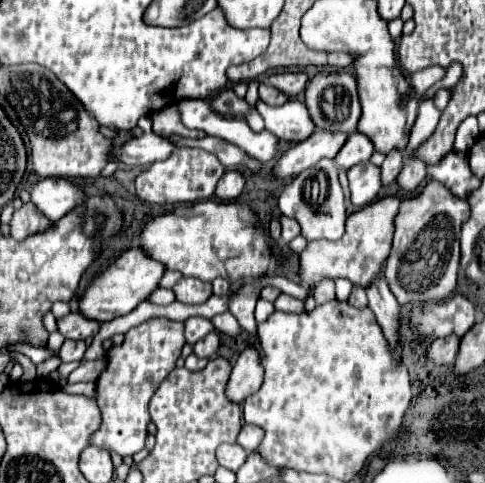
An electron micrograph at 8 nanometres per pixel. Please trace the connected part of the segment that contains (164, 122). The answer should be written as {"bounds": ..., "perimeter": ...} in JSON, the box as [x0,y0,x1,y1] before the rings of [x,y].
{"bounds":[151,103,205,139],"perimeter":[[[169,103],[167,107],[155,111],[155,115],[151,115],[151,119],[153,119],[153,131],[155,131],[157,135],[179,133],[181,137],[191,137],[191,139],[201,139],[201,137],[205,137],[205,131],[189,129],[189,127],[185,127],[185,125],[181,123],[177,103]]]}

